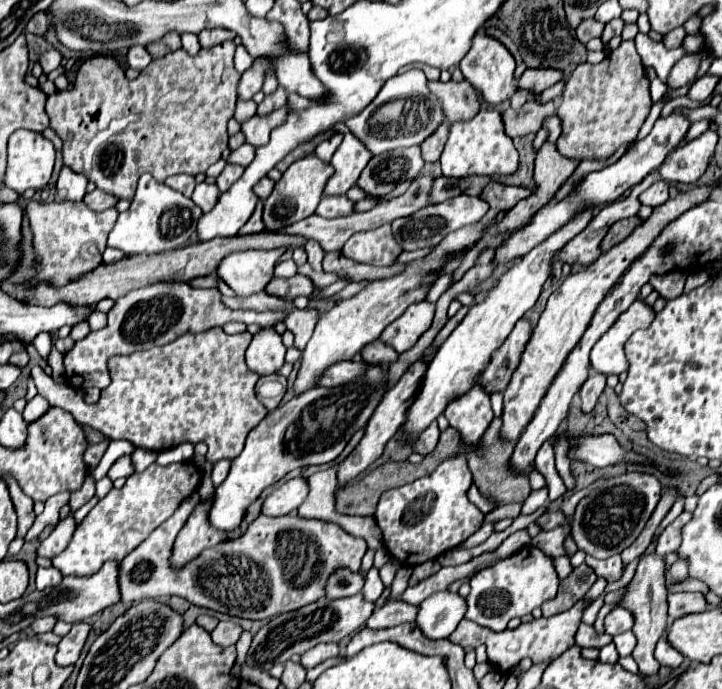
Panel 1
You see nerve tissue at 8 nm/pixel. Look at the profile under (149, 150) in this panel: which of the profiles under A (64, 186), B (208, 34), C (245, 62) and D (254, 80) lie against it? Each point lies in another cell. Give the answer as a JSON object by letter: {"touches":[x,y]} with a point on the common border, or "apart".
{"A":{"touches":[77,172]},"B":{"touches":[216,44]},"C":{"touches":[234,61]},"D":{"touches":[237,86]}}

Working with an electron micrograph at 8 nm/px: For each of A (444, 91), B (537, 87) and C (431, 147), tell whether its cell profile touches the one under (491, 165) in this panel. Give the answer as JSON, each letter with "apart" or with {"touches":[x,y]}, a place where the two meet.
{"A":{"touches":[467,119]},"B":"apart","C":{"touches":[445,143]}}

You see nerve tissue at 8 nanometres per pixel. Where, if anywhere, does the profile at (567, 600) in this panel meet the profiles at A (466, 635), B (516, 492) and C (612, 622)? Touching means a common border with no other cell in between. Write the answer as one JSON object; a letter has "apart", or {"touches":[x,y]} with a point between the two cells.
{"A":{"touches":[562,611]},"B":"apart","C":"apart"}

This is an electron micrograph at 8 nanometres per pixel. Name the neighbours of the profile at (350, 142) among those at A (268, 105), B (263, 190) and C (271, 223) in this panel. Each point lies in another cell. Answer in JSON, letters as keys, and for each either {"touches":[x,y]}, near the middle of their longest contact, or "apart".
{"A":"apart","B":"apart","C":{"touches":[329,178]}}

